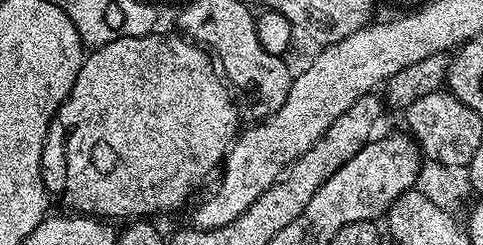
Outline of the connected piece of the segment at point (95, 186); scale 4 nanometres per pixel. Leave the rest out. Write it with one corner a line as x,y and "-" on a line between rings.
153,31
147,37
114,39
114,43
93,48
85,56
82,67
78,71
78,79
74,79
74,87
61,105
58,114
58,125
68,132
68,138
64,141
64,201
72,208
69,210
80,215
91,215
97,219
109,219
108,217
148,219
153,216
151,213
172,213
187,203
188,196
212,172
215,174
221,168
224,158
228,155
228,148
236,140
238,130
241,128
240,117
236,114
236,105
232,102
227,87
223,85
225,82
213,58
195,41
189,41
183,35
175,36
163,37
160,31

